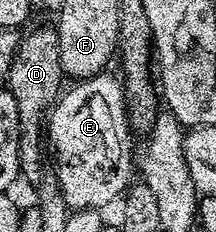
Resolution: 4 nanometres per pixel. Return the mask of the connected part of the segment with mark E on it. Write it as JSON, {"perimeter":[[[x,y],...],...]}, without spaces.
{"perimeter":[[[111,72],[95,75],[74,83],[75,86],[64,89],[49,114],[49,146],[55,149],[55,167],[53,173],[59,179],[59,187],[65,196],[68,211],[97,210],[110,202],[118,203],[122,199],[133,178],[132,131],[128,127],[127,106],[123,98],[120,79]]]}

